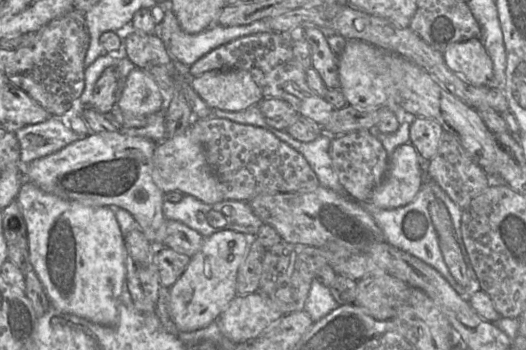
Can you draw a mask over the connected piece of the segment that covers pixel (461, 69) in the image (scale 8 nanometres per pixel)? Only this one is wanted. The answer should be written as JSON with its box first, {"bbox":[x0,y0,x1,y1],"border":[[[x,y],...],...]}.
{"bbox":[443,38,493,86],"border":[[[479,38],[449,44],[443,58],[447,67],[475,86],[493,79],[493,62]]]}

